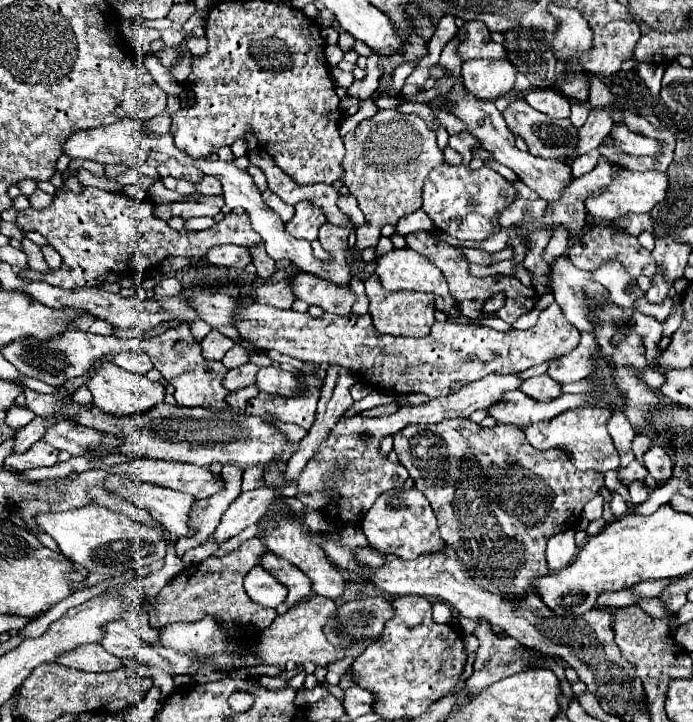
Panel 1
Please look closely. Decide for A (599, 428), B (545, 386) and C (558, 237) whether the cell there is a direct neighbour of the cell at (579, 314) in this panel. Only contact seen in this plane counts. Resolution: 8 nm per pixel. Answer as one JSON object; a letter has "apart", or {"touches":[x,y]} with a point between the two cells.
{"A":"apart","B":"apart","C":{"touches":[557,258]}}

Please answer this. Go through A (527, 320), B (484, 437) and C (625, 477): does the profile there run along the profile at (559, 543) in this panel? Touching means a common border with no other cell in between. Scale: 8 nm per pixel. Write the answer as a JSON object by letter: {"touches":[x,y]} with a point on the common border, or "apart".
{"A":"apart","B":{"touches":[546,545]},"C":"apart"}

